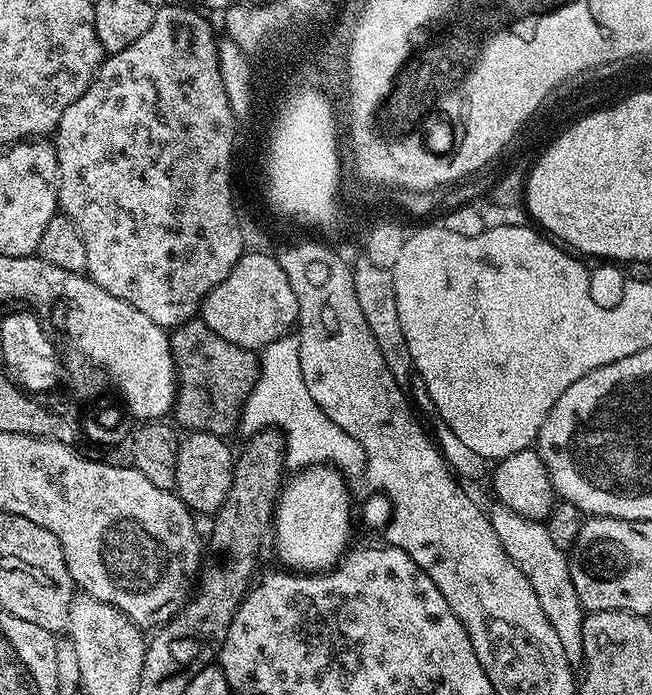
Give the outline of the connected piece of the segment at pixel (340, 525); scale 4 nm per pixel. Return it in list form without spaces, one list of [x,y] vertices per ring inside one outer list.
[[[313,464],[310,468],[299,469],[292,481],[280,489],[274,511],[274,540],[276,556],[285,569],[296,574],[319,574],[339,564],[344,553],[349,551],[348,539],[352,536],[352,496],[348,493],[349,481],[344,473],[326,464]]]

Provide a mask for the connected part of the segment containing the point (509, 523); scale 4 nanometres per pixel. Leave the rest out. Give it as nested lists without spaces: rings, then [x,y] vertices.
[[[498,502],[493,508],[487,509],[490,522],[494,526],[494,534],[498,534],[498,542],[506,554],[526,574],[534,594],[538,594],[538,603],[542,605],[542,614],[554,626],[554,634],[558,634],[558,642],[562,642],[562,650],[566,650],[568,663],[576,666],[583,661],[582,626],[584,625],[585,610],[578,602],[578,590],[574,590],[574,578],[570,578],[570,566],[565,552],[554,546],[550,539],[547,523],[539,520],[527,520],[520,514],[514,514],[506,506]]]

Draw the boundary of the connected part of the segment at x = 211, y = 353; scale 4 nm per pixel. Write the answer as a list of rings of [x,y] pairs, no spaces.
[[[193,318],[179,324],[178,327],[171,329],[170,339],[172,342],[172,357],[174,358],[174,366],[176,367],[176,403],[174,405],[174,417],[176,416],[175,423],[181,429],[188,432],[209,432],[215,436],[222,436],[225,438],[231,437],[231,432],[237,431],[240,423],[240,415],[244,413],[244,403],[248,400],[248,396],[254,390],[254,386],[260,377],[260,362],[257,353],[251,348],[243,348],[242,346],[234,346],[234,342],[226,342],[226,338],[218,338],[218,334],[214,334],[214,330],[210,330],[210,326],[206,326],[203,318]]]

